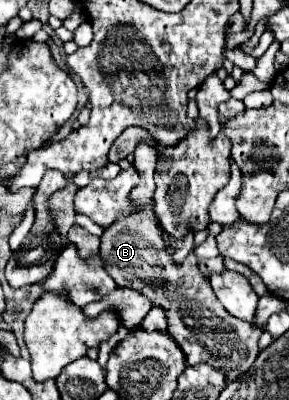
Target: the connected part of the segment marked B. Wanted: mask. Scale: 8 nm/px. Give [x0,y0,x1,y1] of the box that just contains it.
[100,145,262,383]

